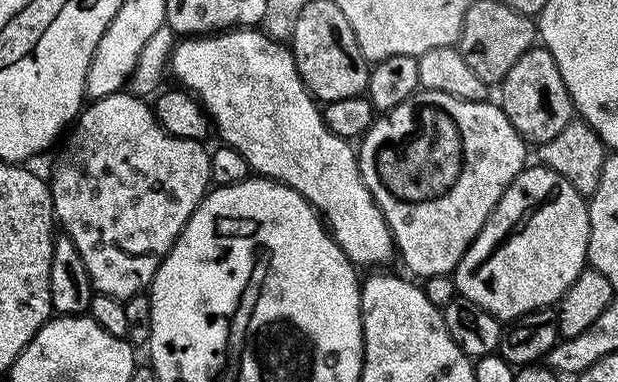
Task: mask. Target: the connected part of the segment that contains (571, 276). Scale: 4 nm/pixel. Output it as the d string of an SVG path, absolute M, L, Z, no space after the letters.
M527 166L515 177L511 182L511 186L507 186L503 198L499 198L499 202L489 215L489 221L483 226L483 230L479 230L479 234L473 239L471 246L465 251L463 258L457 264L455 271L452 273L452 278L457 284L458 296L475 302L475 306L483 306L483 310L487 310L492 316L496 316L498 320L508 322L514 320L516 316L533 312L536 308L547 308L556 305L557 301L561 299L561 295L567 290L567 286L571 286L571 282L575 282L575 278L579 278L579 274L587 266L588 259L589 205L586 197L580 196L575 190L575 186L571 186L571 182L567 182L567 178L559 178L559 174L555 174L555 170L540 166Z

